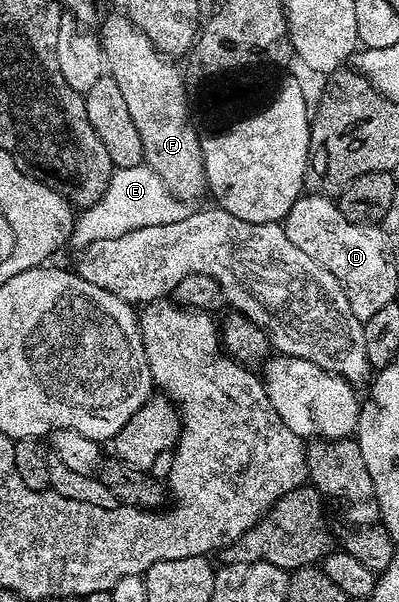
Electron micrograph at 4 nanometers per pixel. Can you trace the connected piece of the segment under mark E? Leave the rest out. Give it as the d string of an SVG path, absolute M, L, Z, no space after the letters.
M120 167L110 178L108 189L100 202L85 208L77 216L69 246L81 249L92 245L94 241L120 237L148 225L172 225L172 221L180 221L187 213L187 204L170 192L168 185L160 181L160 177L151 167Z

